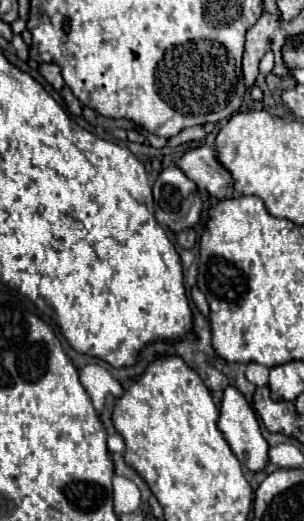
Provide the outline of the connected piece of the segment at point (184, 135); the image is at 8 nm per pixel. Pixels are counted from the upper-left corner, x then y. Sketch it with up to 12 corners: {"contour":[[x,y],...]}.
{"contour":[[213,125],[189,127],[167,141],[169,147],[201,141],[213,131]]}

